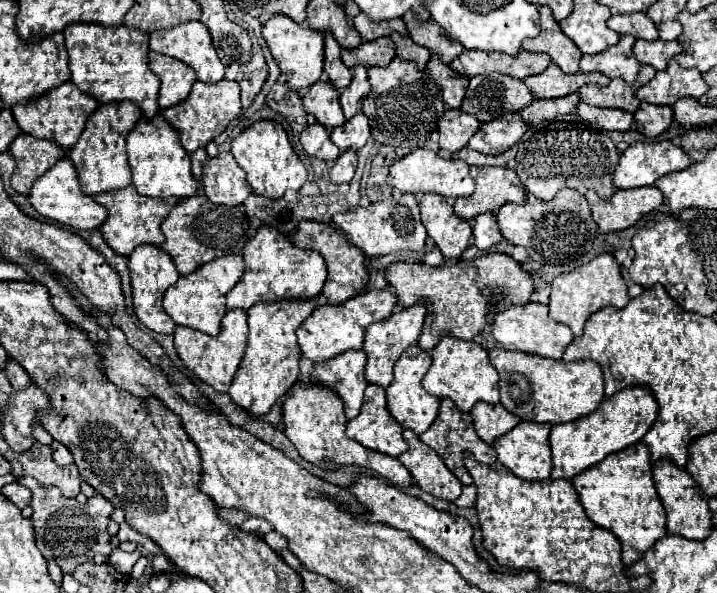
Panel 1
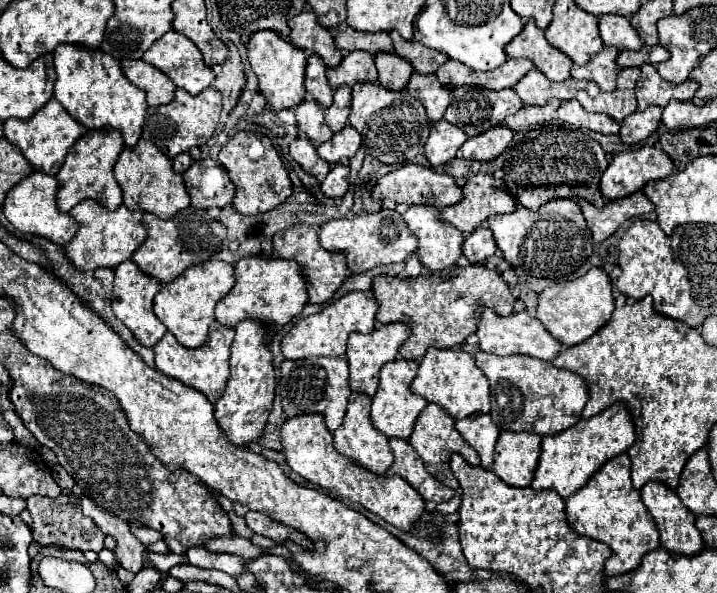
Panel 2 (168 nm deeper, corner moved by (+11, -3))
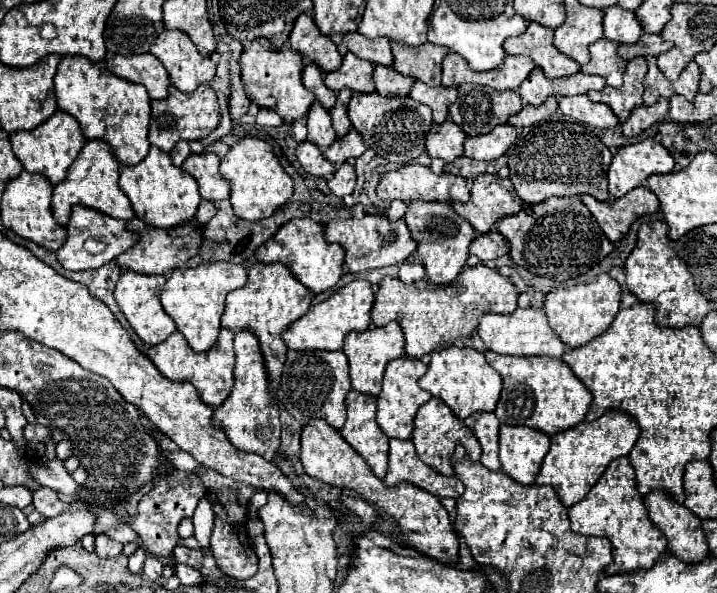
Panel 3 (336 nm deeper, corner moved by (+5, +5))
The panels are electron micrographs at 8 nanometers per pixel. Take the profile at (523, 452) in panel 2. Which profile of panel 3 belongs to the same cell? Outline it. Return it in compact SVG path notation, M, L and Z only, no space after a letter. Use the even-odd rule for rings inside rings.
M501 424L499 430L499 460L503 472L525 486L535 482L545 454L549 452L549 436L527 428Z

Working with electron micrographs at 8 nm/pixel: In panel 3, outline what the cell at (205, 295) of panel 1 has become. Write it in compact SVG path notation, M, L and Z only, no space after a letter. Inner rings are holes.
M211 262L197 268L177 268L171 272L163 292L161 306L177 324L177 330L185 336L195 352L207 352L219 338L221 314L225 310L225 296L231 290L247 284L247 270L233 262Z

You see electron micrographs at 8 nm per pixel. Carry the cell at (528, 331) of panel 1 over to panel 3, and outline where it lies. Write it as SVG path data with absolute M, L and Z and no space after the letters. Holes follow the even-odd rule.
M517 308L511 314L483 314L477 328L485 350L509 356L555 356L559 358L565 352L565 344L547 324L547 318L541 310L535 308Z

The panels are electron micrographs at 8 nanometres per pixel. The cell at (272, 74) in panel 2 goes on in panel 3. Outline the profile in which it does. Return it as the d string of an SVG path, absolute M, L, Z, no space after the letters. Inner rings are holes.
M263 40L249 42L249 46L243 50L239 60L245 92L249 100L259 108L273 108L285 122L297 122L309 112L311 104L315 102L315 96L301 82L303 58L291 48L269 50L269 48L263 48L261 42Z

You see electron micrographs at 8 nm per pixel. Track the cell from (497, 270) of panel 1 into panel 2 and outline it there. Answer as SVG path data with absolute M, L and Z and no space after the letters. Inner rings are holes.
M469 264L465 268L457 266L443 276L427 274L415 278L391 278L381 274L373 278L371 290L379 304L379 322L405 322L411 328L409 340L399 350L405 360L421 360L429 346L451 348L465 342L465 338L477 330L477 318L483 308L493 308L497 314L509 316L515 304L515 298L501 274L497 270L485 268L483 264Z

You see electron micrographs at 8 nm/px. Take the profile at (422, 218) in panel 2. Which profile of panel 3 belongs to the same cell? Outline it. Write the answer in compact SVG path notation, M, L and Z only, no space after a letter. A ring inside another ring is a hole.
M415 200L409 204L405 222L411 232L411 238L417 242L417 252L425 266L427 278L437 286L451 284L467 262L469 244L475 240L473 226L463 216L459 216L451 204L423 200Z

